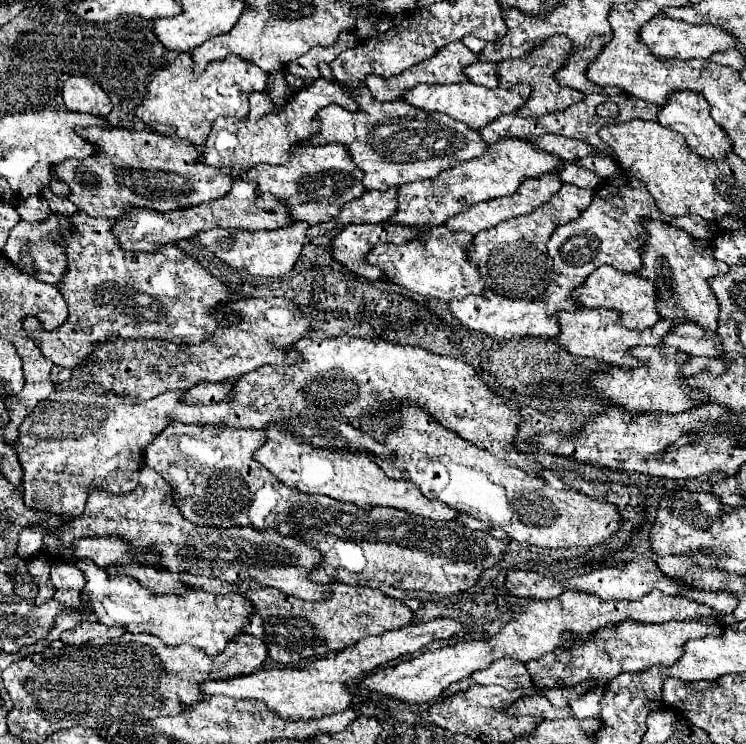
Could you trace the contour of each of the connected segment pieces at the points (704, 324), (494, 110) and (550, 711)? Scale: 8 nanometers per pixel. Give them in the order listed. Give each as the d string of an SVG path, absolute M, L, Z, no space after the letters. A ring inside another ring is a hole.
M647 221L647 225L643 225L647 229L647 245L643 245L643 269L639 269L639 277L655 283L659 297L655 299L657 305L657 313L661 319L681 319L683 323L695 323L701 329L707 329L707 333L717 331L717 299L707 283L707 279L723 275L729 271L729 267L713 257L713 239L711 241L701 241L695 243L691 241L691 237L687 237L687 233L679 233L679 229L675 229L673 225L663 225L663 221Z
M467 81L467 83L455 83L455 85L417 85L415 89L407 89L401 101L407 101L407 105L415 105L425 111L441 111L457 121L463 121L471 129L481 129L493 119L497 119L499 115L507 115L519 109L527 101L529 93L531 89L527 85L515 85L511 89L501 89L501 87L487 89L483 85L475 85Z
M539 693L527 695L527 697L519 697L519 701L515 701L515 705L507 705L507 713L515 713L515 715L535 715L539 719L563 719L563 717L571 717L571 707L553 707L547 697L539 697Z

